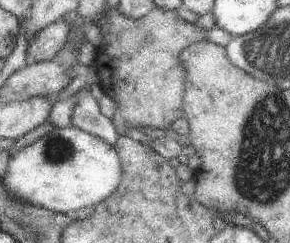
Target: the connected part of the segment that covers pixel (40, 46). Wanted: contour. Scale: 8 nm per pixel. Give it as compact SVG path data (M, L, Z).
M60 18L54 23L50 23L36 33L28 41L26 59L31 62L43 62L52 59L66 45L68 33L72 28L68 21Z

